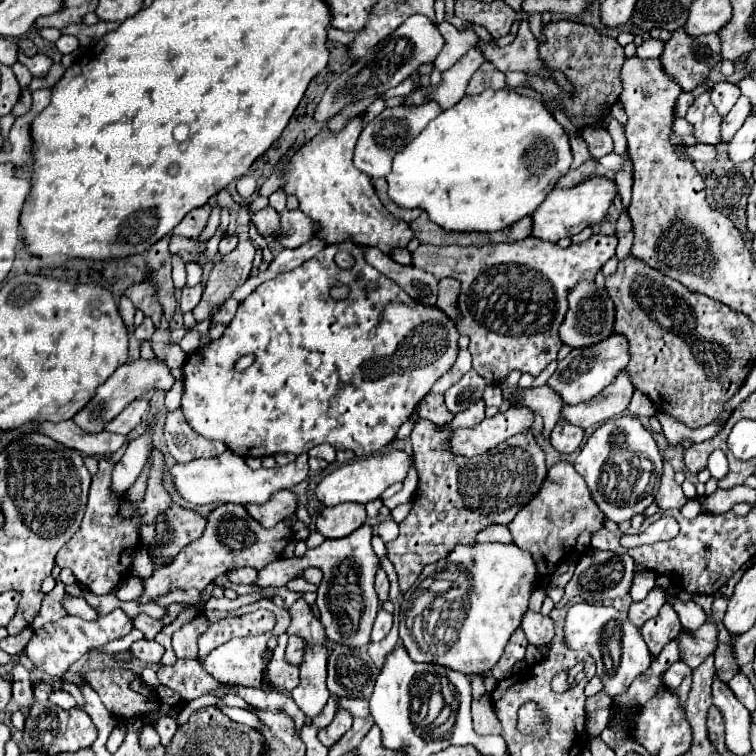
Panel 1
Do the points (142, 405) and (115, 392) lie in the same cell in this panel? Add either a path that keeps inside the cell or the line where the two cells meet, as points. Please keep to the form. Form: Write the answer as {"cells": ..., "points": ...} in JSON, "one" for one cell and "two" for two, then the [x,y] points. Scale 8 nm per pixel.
{"cells":"two","points":[[104,431],[104,426],[116,418],[130,402],[146,397]]}

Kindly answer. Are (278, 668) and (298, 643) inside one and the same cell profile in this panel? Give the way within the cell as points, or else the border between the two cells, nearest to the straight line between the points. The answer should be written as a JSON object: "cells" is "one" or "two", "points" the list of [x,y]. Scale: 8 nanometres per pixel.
{"cells":"two","points":[[289,635],[289,640],[287,643],[284,658],[286,659],[286,662],[288,662],[288,664],[299,666]]}

